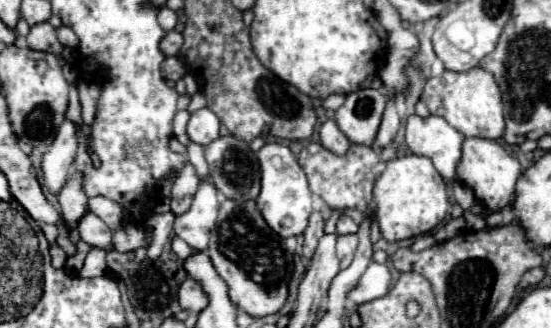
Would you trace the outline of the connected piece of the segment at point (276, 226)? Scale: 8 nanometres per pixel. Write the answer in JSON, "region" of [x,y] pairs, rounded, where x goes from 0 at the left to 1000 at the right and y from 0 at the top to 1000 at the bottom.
{"region":[[[481,436],[466,466],[474,503],[474,588],[466,607],[466,631],[474,655],[485,668],[485,686],[510,723],[546,716],[557,692],[557,668],[564,655],[564,582],[557,564],[557,540],[543,509],[535,466],[514,436]]]}

